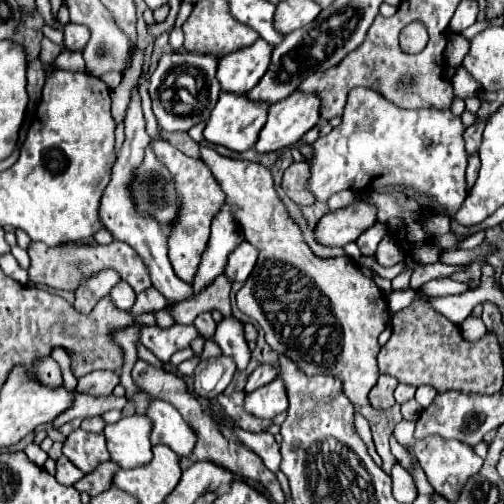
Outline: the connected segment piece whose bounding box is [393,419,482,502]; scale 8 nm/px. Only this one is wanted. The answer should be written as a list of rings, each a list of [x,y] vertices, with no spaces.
[[[403,419],[396,425],[393,435],[402,446],[412,448],[418,462],[420,462],[420,468],[424,470],[424,474],[426,474],[428,482],[432,484],[434,492],[440,494],[442,498],[446,498],[448,502],[456,502],[464,484],[466,484],[466,480],[480,472],[482,458],[476,456],[472,448],[468,448],[466,444],[462,444],[458,440],[442,440],[438,436],[430,436],[422,442],[422,440],[415,439],[414,431],[415,422]]]

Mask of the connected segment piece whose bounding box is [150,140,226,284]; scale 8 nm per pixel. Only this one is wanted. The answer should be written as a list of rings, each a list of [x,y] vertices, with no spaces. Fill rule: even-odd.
[[[154,140],[150,142],[156,156],[166,164],[166,168],[170,170],[174,182],[176,182],[176,190],[182,196],[182,212],[178,222],[170,228],[170,238],[168,238],[168,256],[172,262],[172,268],[176,272],[176,276],[188,284],[194,284],[194,276],[202,258],[202,252],[206,250],[208,244],[208,236],[210,236],[210,222],[214,218],[214,214],[218,212],[218,208],[226,202],[226,196],[220,188],[220,184],[216,182],[216,178],[212,176],[210,168],[206,168],[206,164],[202,160],[194,160],[186,154],[182,154],[180,150],[176,150],[174,146],[170,146],[168,142],[162,140]]]

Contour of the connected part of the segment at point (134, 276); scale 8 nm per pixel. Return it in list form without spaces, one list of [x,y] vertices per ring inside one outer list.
[[[114,240],[106,246],[102,246],[102,244],[96,244],[96,246],[94,244],[82,244],[82,246],[78,246],[76,242],[66,242],[66,244],[60,244],[60,246],[54,246],[54,248],[48,248],[42,242],[32,242],[26,252],[30,256],[28,274],[30,274],[30,280],[36,286],[48,286],[48,288],[54,288],[54,290],[74,292],[86,278],[90,278],[90,276],[94,276],[94,274],[98,274],[100,270],[106,270],[106,268],[116,270],[120,274],[120,278],[124,282],[128,282],[136,294],[140,294],[142,290],[152,286],[150,276],[148,276],[148,268],[142,262],[142,258],[128,244],[122,244],[118,240]]]

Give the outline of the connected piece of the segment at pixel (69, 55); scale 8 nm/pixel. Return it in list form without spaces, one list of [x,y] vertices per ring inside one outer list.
[[[64,50],[56,62],[54,62],[56,68],[62,68],[62,70],[70,70],[70,72],[86,72],[86,66],[84,66],[84,58],[80,52],[68,52]]]

